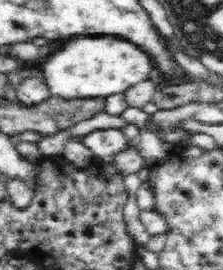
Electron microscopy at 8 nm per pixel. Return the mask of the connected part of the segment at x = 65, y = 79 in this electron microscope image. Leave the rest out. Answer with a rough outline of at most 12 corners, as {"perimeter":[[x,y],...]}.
{"perimeter":[[117,34],[74,38],[40,67],[53,96],[123,93],[149,52]]}

